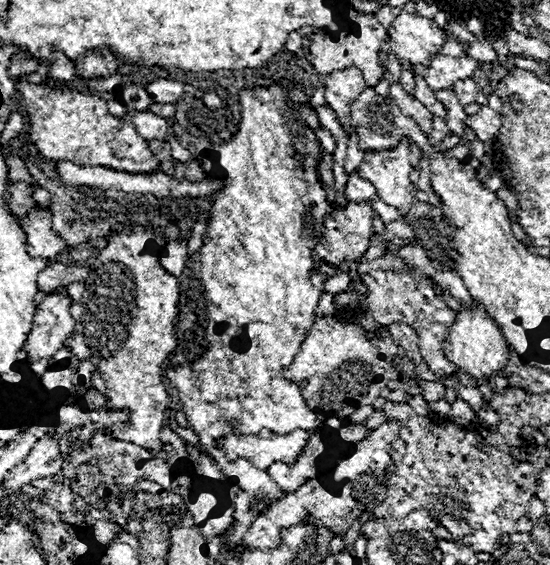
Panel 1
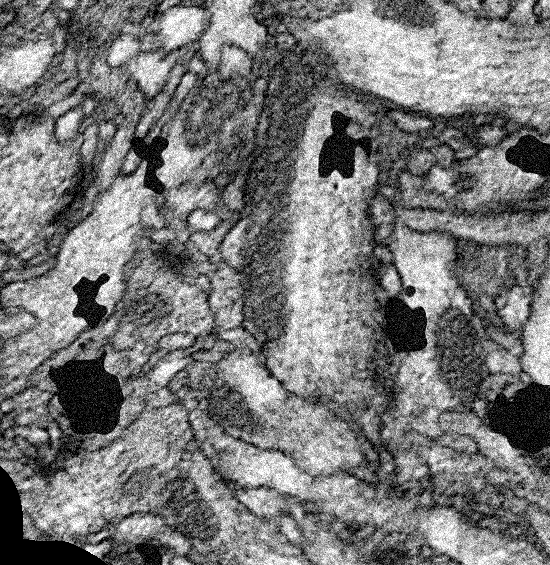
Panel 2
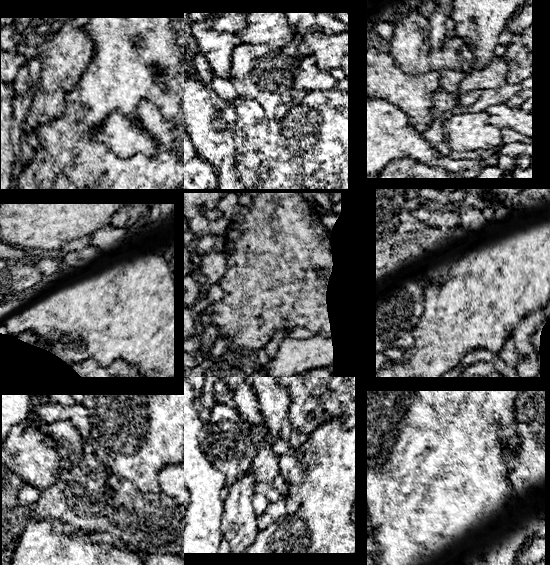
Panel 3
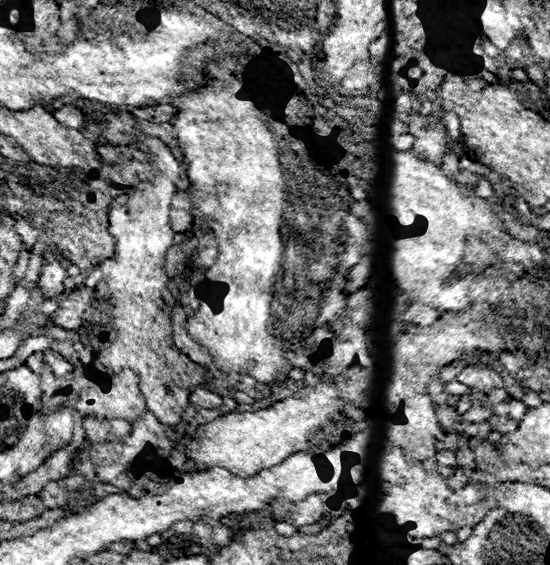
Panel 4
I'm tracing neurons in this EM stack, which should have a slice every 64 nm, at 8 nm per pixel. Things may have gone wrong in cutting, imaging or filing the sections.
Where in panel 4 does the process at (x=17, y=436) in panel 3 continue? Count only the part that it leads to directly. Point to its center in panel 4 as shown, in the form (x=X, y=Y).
(x=51, y=281)

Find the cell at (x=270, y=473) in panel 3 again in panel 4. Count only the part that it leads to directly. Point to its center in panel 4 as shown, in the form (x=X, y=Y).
(x=60, y=366)

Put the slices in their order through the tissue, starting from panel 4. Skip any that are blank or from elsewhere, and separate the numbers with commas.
4, 2, 1, 3

